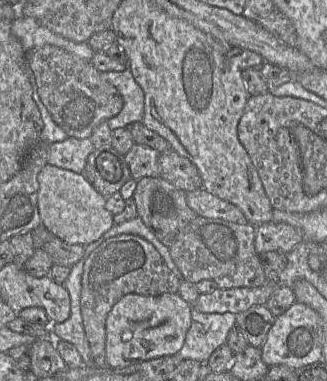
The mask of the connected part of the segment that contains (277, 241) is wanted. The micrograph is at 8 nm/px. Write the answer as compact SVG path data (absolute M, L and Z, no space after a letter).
M272 221L256 226L255 250L258 255L269 251L287 253L303 240L302 231L287 223Z

